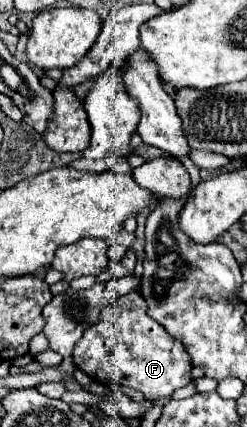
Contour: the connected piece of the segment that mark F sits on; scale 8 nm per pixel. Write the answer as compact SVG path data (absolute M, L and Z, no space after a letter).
M131 292L117 302L119 308L105 308L99 322L83 332L83 338L73 350L73 364L91 380L109 386L129 386L139 390L149 400L171 398L171 394L191 382L191 358L183 344L171 338L147 314L147 302L137 292Z

